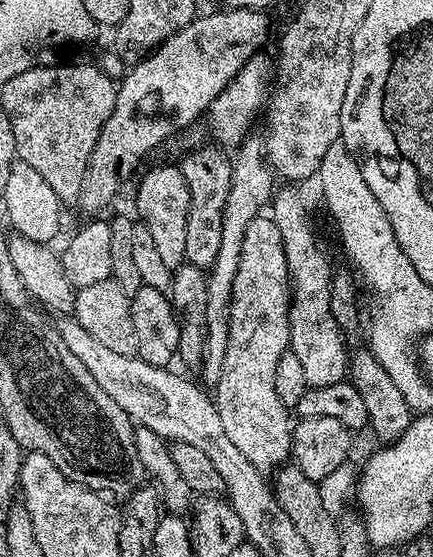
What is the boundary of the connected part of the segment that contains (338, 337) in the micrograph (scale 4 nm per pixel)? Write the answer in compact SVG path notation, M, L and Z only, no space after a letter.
M305 296L302 300L294 299L289 306L289 351L299 358L303 371L311 388L315 386L335 386L335 382L346 379L351 368L351 352L345 349L346 333L341 331L331 314L328 299L317 296Z

